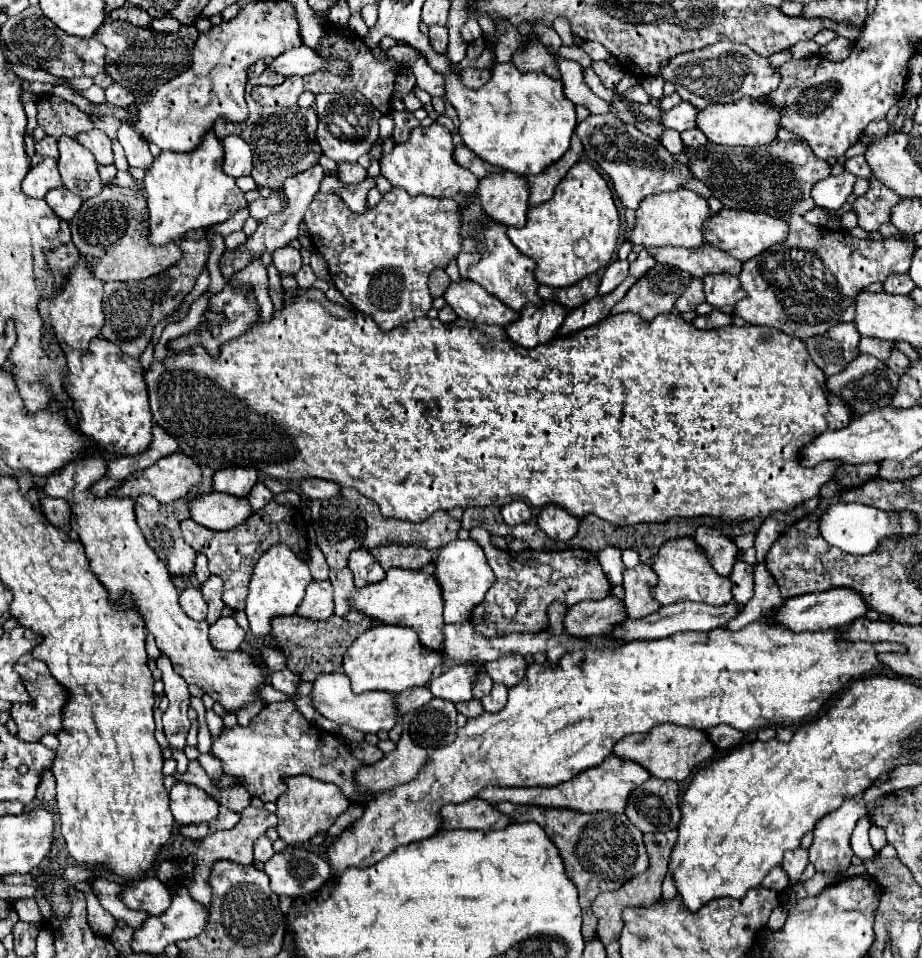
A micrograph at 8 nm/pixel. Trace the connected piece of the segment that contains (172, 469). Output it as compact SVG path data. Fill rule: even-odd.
M176 451L176 453L172 453L172 455L168 455L168 457L160 459L160 461L156 461L152 467L130 475L128 479L124 479L116 487L112 487L108 491L108 495L114 495L114 497L132 497L132 499L138 497L138 495L152 495L160 503L172 503L172 501L188 495L190 489L196 487L200 481L202 481L200 467L188 455Z

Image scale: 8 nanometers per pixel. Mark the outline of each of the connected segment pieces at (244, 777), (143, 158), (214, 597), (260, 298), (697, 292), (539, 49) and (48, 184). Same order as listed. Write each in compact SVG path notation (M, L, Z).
M290 701L268 703L246 727L222 727L220 735L212 737L210 753L222 761L224 775L238 777L240 785L246 787L250 795L260 797L264 803L276 801L284 793L286 785L282 783L282 777L302 773L338 785L340 791L354 801L354 771L362 767L362 763L350 755L338 735L326 733L306 721Z
M122 125L116 133L116 139L122 143L130 167L140 167L144 171L148 171L148 167L152 167L154 157L148 149L148 143L138 133L134 133L134 129L130 125Z
M210 575L210 579L202 585L202 593L204 593L204 599L208 603L208 617L206 621L212 625L218 621L220 617L220 611L224 607L224 601L222 601L222 587L224 587L224 581L216 575Z
M260 259L252 260L248 267L244 267L240 272L232 278L231 284L235 287L249 283L254 287L256 293L256 301L260 305L260 317L262 321L268 321L268 317L272 315L272 299L268 295L268 273L266 267L262 265Z
M692 279L692 283L688 285L688 289L684 291L684 295L676 301L676 311L684 313L684 311L692 311L696 309L700 303L704 303L704 289L702 289L702 281L700 279Z
M532 39L524 49L516 51L512 55L512 63L520 71L542 71L548 77L556 77L556 79L562 77L558 71L556 57L546 51L546 47L540 43L540 39Z
M46 159L44 163L32 167L26 179L22 181L22 191L28 197L44 197L50 189L56 189L56 187L62 187L56 159Z

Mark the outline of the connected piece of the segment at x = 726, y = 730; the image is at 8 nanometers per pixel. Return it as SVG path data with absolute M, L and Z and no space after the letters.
M716 725L712 729L706 729L706 735L720 751L734 747L742 739L742 733L730 725Z

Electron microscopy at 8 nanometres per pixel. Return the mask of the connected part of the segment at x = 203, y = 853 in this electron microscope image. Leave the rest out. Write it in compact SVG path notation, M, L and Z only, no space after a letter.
M246 807L240 813L240 821L236 823L236 827L232 827L230 831L216 831L208 837L202 837L198 841L192 841L188 837L174 837L170 851L172 851L172 861L178 865L178 881L188 889L188 893L192 895L194 901L202 903L206 909L210 909L210 885L208 885L208 877L210 877L210 869L214 861L220 859L228 859L228 861L236 861L242 865L251 865L254 862L253 847L258 837L266 834L271 827L276 827L278 818L264 807L256 809L256 807Z

